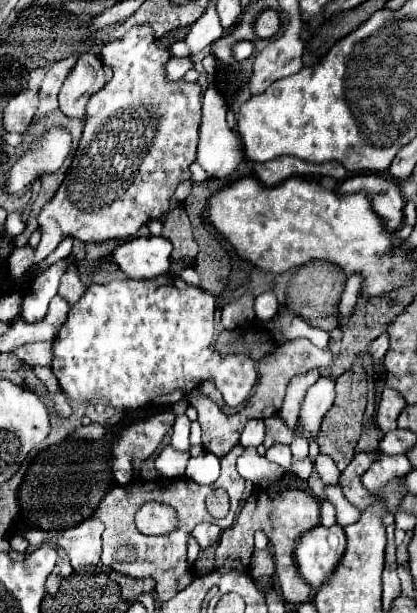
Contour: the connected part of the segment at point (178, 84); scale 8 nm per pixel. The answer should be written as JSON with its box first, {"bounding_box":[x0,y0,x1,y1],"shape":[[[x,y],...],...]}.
{"bounding_box":[38,25,202,259],"shape":[[[134,25],[122,39],[104,45],[104,49],[102,49],[102,63],[110,65],[112,71],[116,73],[116,77],[114,77],[114,81],[110,79],[104,85],[102,91],[98,91],[98,93],[94,93],[94,97],[90,97],[90,101],[86,105],[86,121],[84,121],[82,139],[80,139],[80,145],[76,149],[76,155],[72,159],[72,165],[70,165],[70,169],[66,173],[64,185],[60,185],[58,193],[54,195],[54,199],[44,207],[44,211],[38,217],[38,223],[40,223],[40,229],[42,229],[42,241],[40,241],[38,247],[40,247],[42,259],[46,255],[50,255],[58,247],[58,243],[64,241],[66,237],[78,239],[82,243],[96,243],[96,241],[106,241],[106,239],[114,239],[114,237],[134,237],[136,231],[140,229],[140,225],[144,225],[144,223],[148,223],[152,219],[162,219],[164,213],[168,213],[170,199],[172,199],[178,183],[190,179],[190,165],[196,159],[198,127],[200,127],[200,117],[202,117],[202,101],[200,101],[202,87],[198,83],[186,83],[184,79],[182,81],[166,81],[164,73],[166,73],[166,61],[170,61],[170,57],[172,57],[172,53],[168,49],[162,49],[162,47],[156,45],[156,35],[150,29],[150,25]]]}

